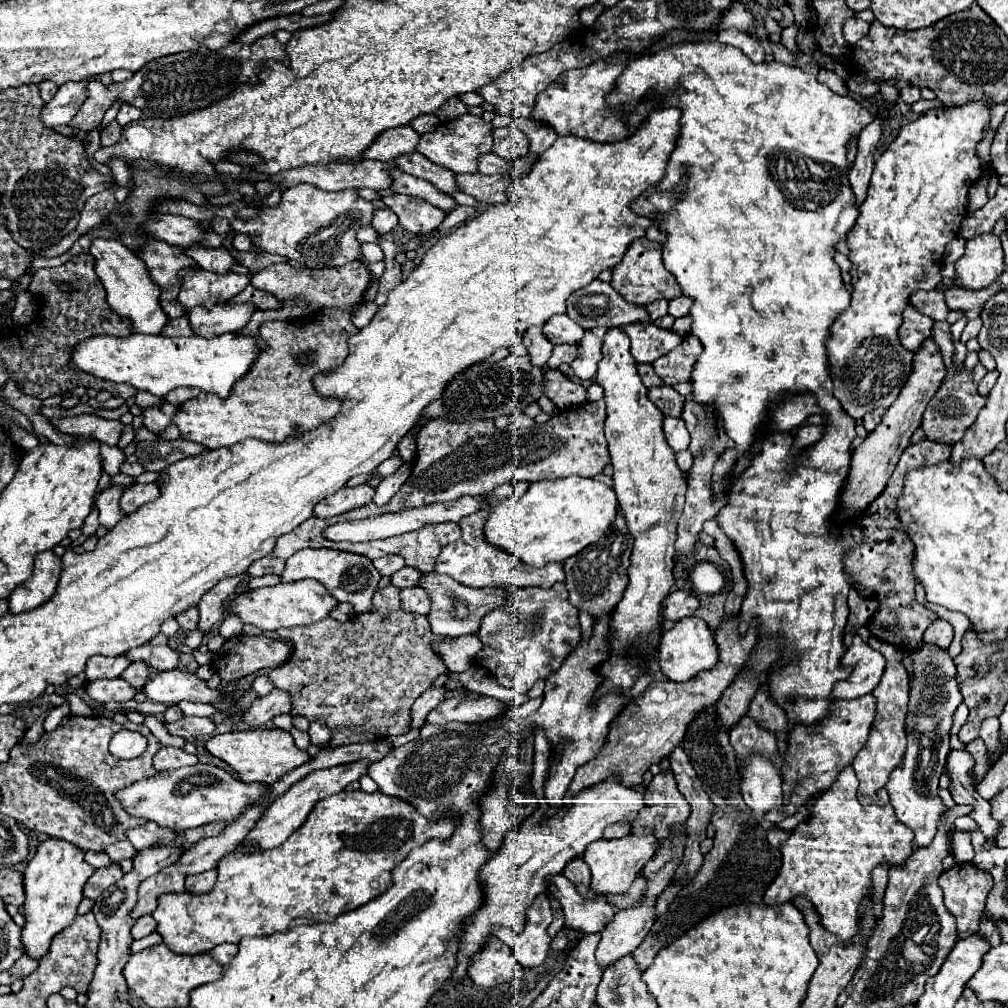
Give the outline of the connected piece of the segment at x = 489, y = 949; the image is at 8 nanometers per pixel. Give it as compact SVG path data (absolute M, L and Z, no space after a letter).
M488 937L486 945L470 959L468 977L480 987L494 987L522 977L522 965L514 961L514 953L510 953L506 943L496 937Z

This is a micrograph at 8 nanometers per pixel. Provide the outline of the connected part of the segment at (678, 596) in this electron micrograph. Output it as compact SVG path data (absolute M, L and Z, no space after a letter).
M674 591L666 597L666 601L662 601L662 611L664 611L664 617L672 623L684 619L684 617L690 617L694 615L694 611L698 609L700 601L698 601L698 595L692 593L692 591Z

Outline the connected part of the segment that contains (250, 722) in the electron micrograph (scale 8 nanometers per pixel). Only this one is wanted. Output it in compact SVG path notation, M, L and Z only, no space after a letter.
M274 689L272 693L258 697L250 709L244 713L244 723L246 727L262 727L268 721L272 721L276 715L290 713L292 703L290 703L290 693L282 693L282 689Z

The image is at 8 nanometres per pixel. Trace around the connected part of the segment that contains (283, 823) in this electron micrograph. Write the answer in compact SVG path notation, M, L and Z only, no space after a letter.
M354 761L348 765L336 765L330 769L322 769L322 771L314 771L308 777L304 777L302 781L298 781L292 789L288 789L282 797L278 797L264 813L264 817L256 823L256 827L248 833L248 837L244 839L242 845L250 845L250 843L258 843L262 849L274 849L280 847L292 831L296 831L308 817L308 813L314 809L314 805L334 793L340 793L346 789L346 785L350 785L352 781L358 781L362 775L366 775L370 761Z

